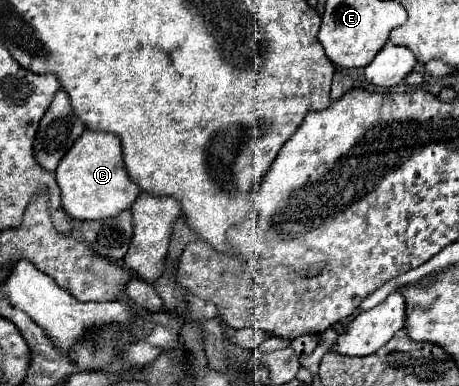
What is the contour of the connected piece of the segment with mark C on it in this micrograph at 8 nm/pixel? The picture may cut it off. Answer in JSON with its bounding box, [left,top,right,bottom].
[56,129,140,219]

